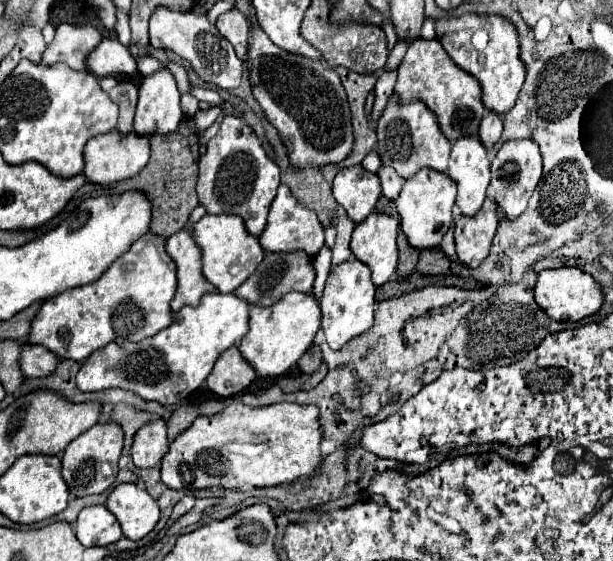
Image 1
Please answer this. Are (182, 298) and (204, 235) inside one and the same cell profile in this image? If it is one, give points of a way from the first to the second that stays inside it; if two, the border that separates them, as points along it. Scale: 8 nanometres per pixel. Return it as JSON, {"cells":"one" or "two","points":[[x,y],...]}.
{"cells":"two","points":[[191,227],[193,237],[195,238],[195,243],[199,245],[200,252],[202,252],[204,278],[208,282],[211,282],[216,287],[216,290]]}

